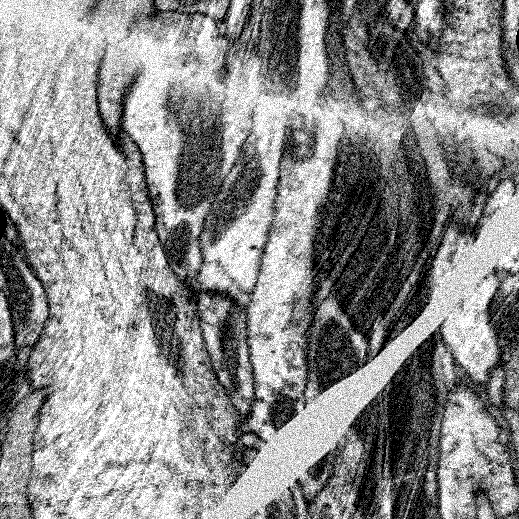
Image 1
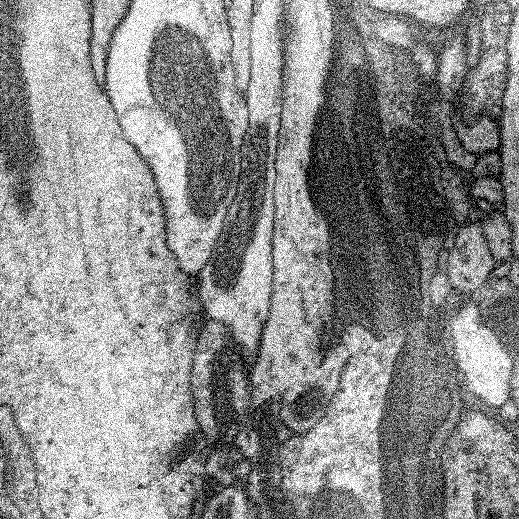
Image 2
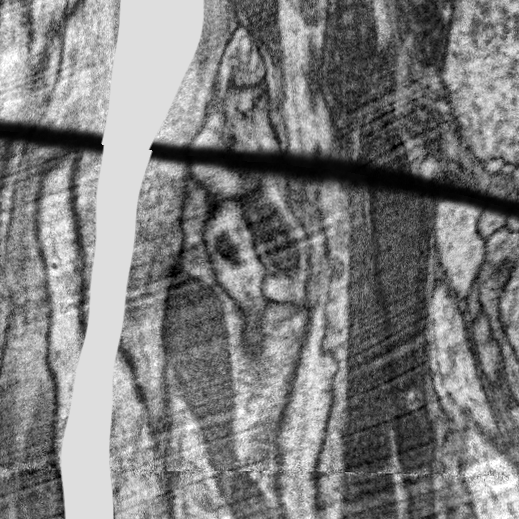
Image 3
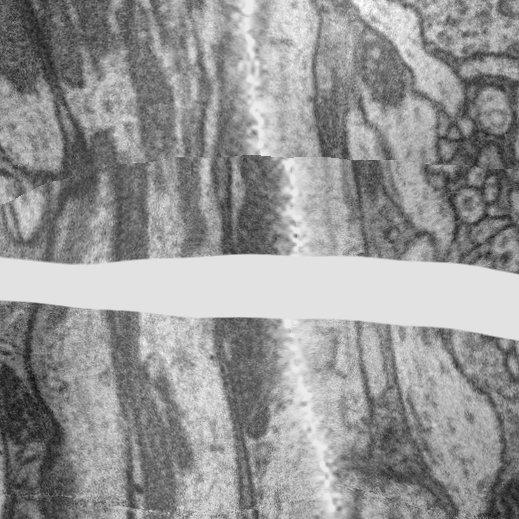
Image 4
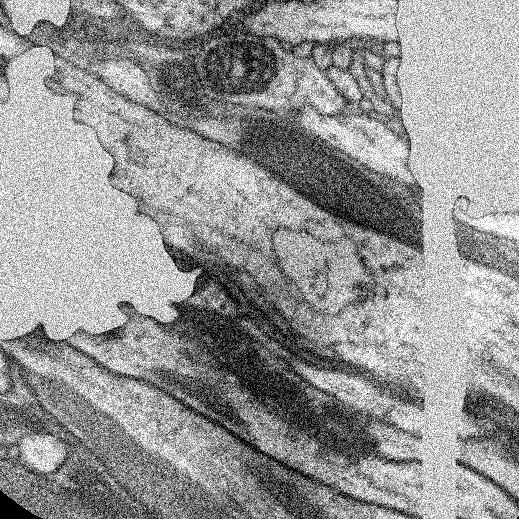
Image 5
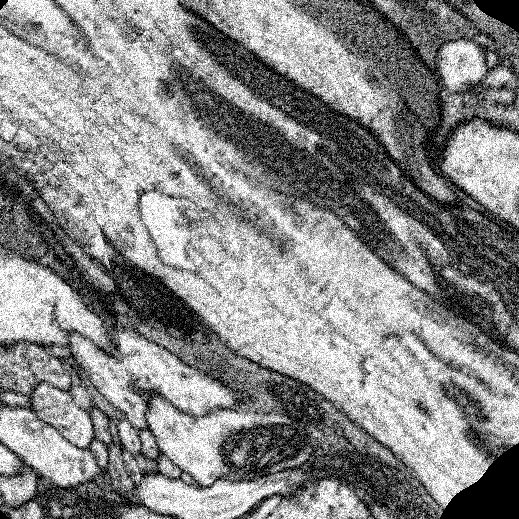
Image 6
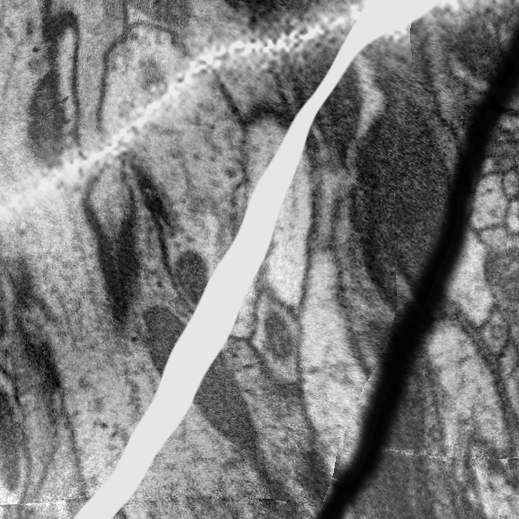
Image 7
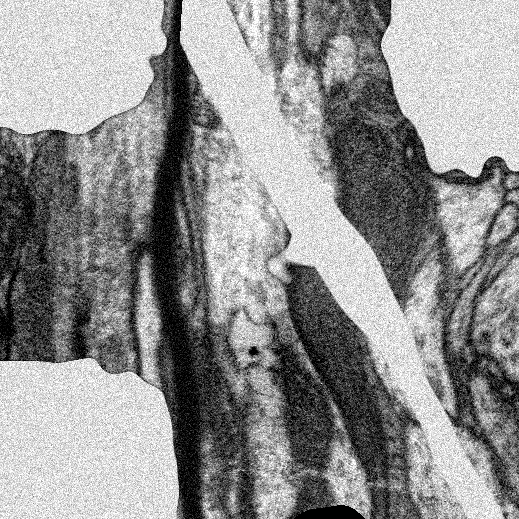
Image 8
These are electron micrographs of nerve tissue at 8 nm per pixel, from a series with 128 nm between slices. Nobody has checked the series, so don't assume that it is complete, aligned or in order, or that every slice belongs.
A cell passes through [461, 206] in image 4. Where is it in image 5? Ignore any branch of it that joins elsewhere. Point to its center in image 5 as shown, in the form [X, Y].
[348, 87]

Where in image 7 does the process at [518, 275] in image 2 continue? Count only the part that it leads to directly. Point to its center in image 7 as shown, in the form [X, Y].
[518, 216]

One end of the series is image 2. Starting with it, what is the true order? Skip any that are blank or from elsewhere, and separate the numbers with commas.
2, 1, 7, 3, 8, 5, 6, 4

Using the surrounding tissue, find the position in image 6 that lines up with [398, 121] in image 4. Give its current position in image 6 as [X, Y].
[236, 445]

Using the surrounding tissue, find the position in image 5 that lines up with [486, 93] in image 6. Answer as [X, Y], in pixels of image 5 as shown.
[27, 432]

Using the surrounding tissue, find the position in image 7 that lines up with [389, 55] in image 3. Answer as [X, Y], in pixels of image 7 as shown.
[388, 56]

